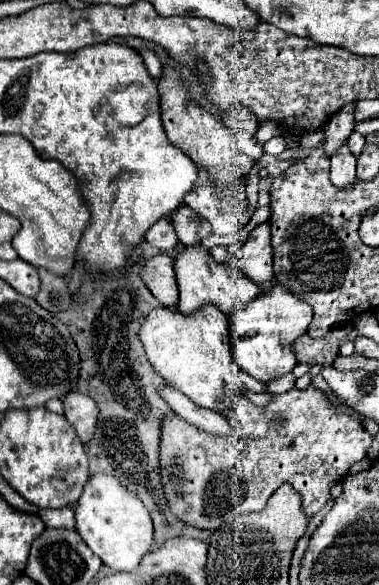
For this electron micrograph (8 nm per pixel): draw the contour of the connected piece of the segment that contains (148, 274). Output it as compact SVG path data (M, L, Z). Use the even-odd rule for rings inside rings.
M156 254L154 258L146 260L140 270L140 278L162 306L176 308L178 284L176 284L174 260L168 254Z

